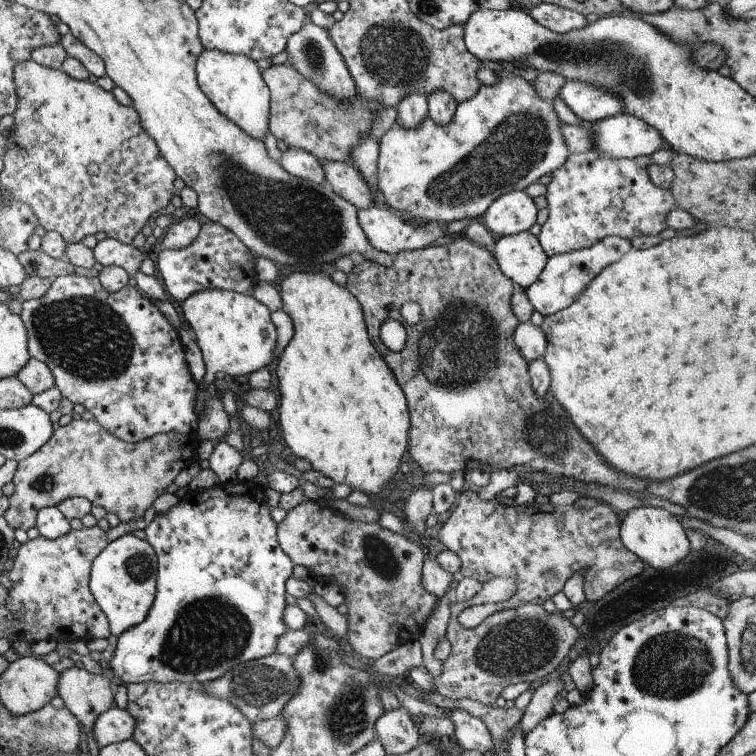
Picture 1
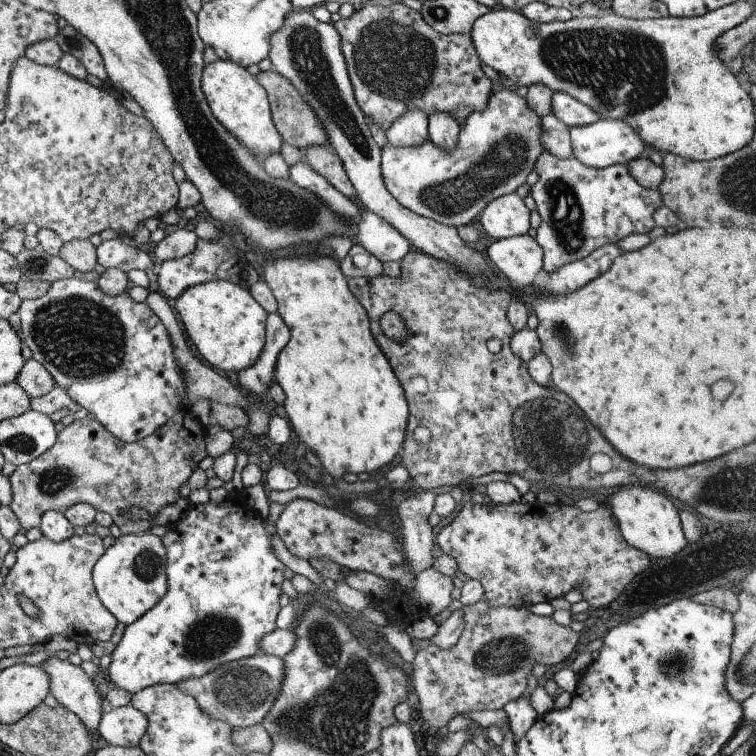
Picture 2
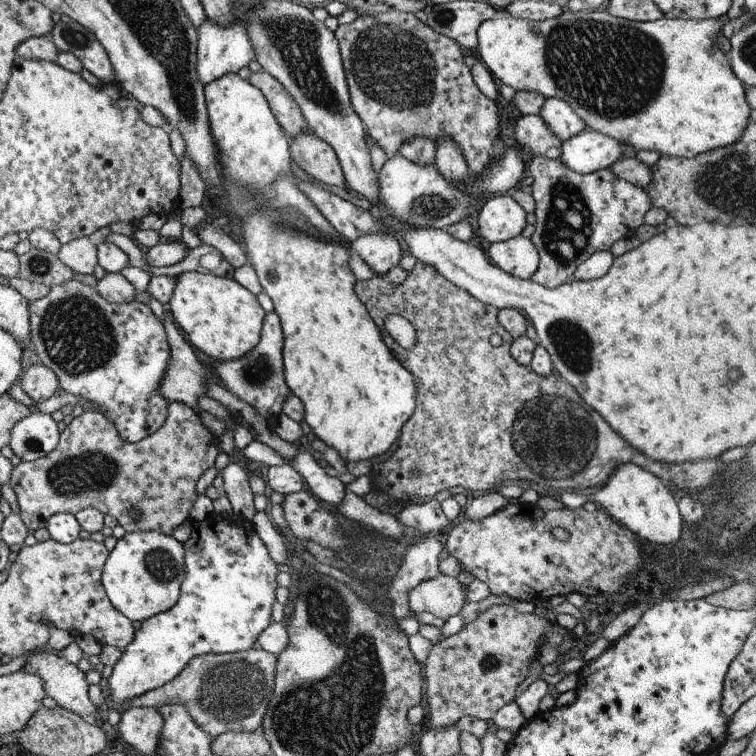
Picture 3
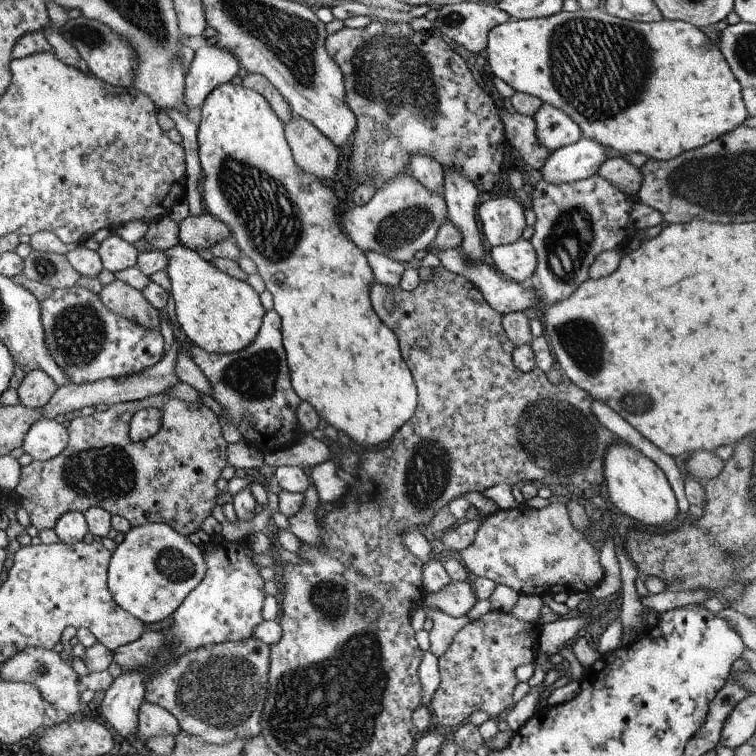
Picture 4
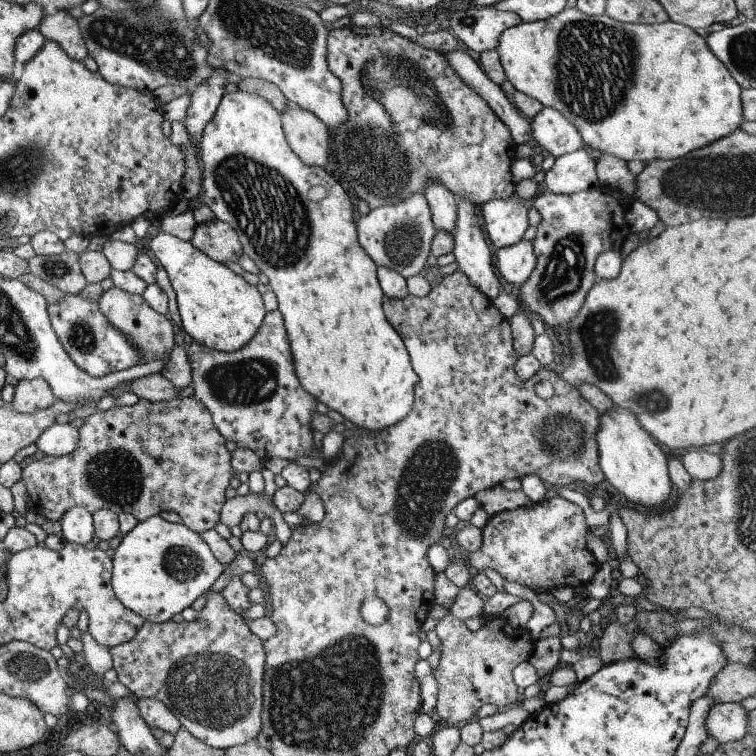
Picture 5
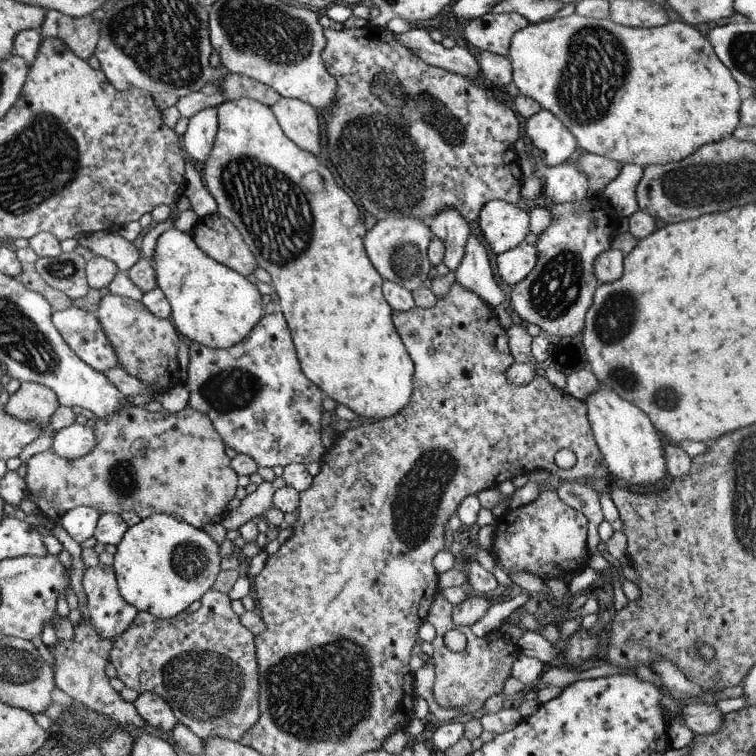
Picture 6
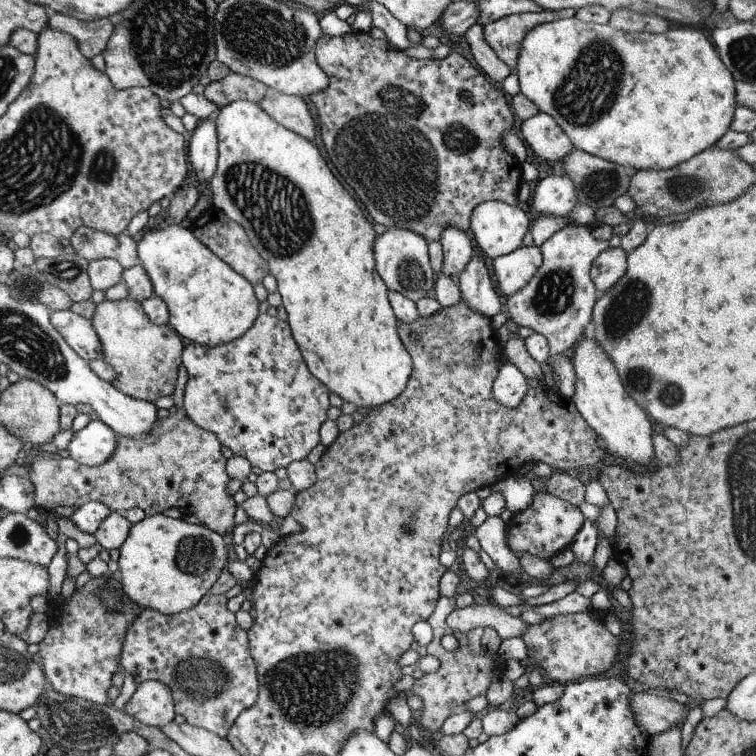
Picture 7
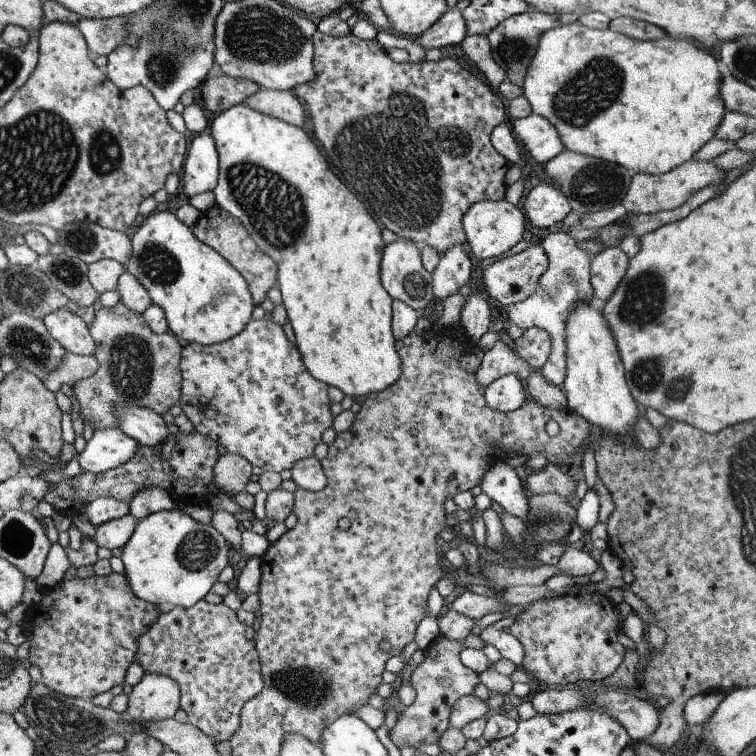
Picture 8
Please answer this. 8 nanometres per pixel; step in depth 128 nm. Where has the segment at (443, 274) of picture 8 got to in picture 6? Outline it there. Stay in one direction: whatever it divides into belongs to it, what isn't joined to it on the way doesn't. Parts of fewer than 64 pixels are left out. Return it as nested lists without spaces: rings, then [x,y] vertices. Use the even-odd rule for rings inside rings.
[[[443,209],[434,217],[424,218],[433,237],[444,244],[442,263],[454,271],[461,262],[469,238],[469,226],[455,209]]]

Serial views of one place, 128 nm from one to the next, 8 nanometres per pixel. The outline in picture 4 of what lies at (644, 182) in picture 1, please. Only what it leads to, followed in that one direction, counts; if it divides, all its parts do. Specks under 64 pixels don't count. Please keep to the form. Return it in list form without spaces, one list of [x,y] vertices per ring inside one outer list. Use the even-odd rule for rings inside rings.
[[[597,174],[572,183],[559,183],[552,185],[540,179],[531,193],[531,208],[536,216],[533,234],[529,242],[536,254],[536,265],[533,274],[525,282],[525,286],[535,291],[543,303],[551,305],[561,299],[569,297],[575,289],[590,278],[589,265],[595,257],[603,251],[617,248],[617,244],[625,236],[625,226],[629,222],[632,202],[628,196],[610,182],[597,176]]]

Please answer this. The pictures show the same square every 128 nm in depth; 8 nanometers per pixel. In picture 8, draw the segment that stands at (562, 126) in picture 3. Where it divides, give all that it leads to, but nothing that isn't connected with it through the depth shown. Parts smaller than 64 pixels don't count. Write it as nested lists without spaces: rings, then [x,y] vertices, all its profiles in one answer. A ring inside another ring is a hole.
[[[529,114],[514,119],[511,123],[510,129],[514,137],[535,162],[543,164],[564,149],[555,127],[539,115]]]

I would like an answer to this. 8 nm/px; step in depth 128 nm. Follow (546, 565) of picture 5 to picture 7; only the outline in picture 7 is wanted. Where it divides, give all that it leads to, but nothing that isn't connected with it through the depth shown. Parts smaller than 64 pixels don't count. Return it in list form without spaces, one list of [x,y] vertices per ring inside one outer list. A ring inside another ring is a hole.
[[[537,488],[529,506],[509,519],[506,526],[507,546],[515,554],[515,558],[528,553],[551,562],[553,556],[559,554],[563,548],[570,548],[571,542],[583,526],[583,520],[577,507]]]

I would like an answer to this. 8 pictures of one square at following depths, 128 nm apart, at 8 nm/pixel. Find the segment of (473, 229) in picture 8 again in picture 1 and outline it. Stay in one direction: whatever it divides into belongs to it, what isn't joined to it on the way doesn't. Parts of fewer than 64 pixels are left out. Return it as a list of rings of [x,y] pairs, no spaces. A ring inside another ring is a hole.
[[[524,191],[498,196],[485,209],[480,221],[493,236],[509,236],[528,231],[535,224],[538,211]]]

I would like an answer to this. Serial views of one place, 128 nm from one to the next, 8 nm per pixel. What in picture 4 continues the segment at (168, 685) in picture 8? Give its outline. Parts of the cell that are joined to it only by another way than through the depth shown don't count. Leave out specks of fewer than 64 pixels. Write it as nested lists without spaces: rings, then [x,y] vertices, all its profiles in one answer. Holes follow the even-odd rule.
[[[143,701],[137,711],[136,731],[142,740],[154,736],[175,736],[181,730],[177,719],[164,708]]]

